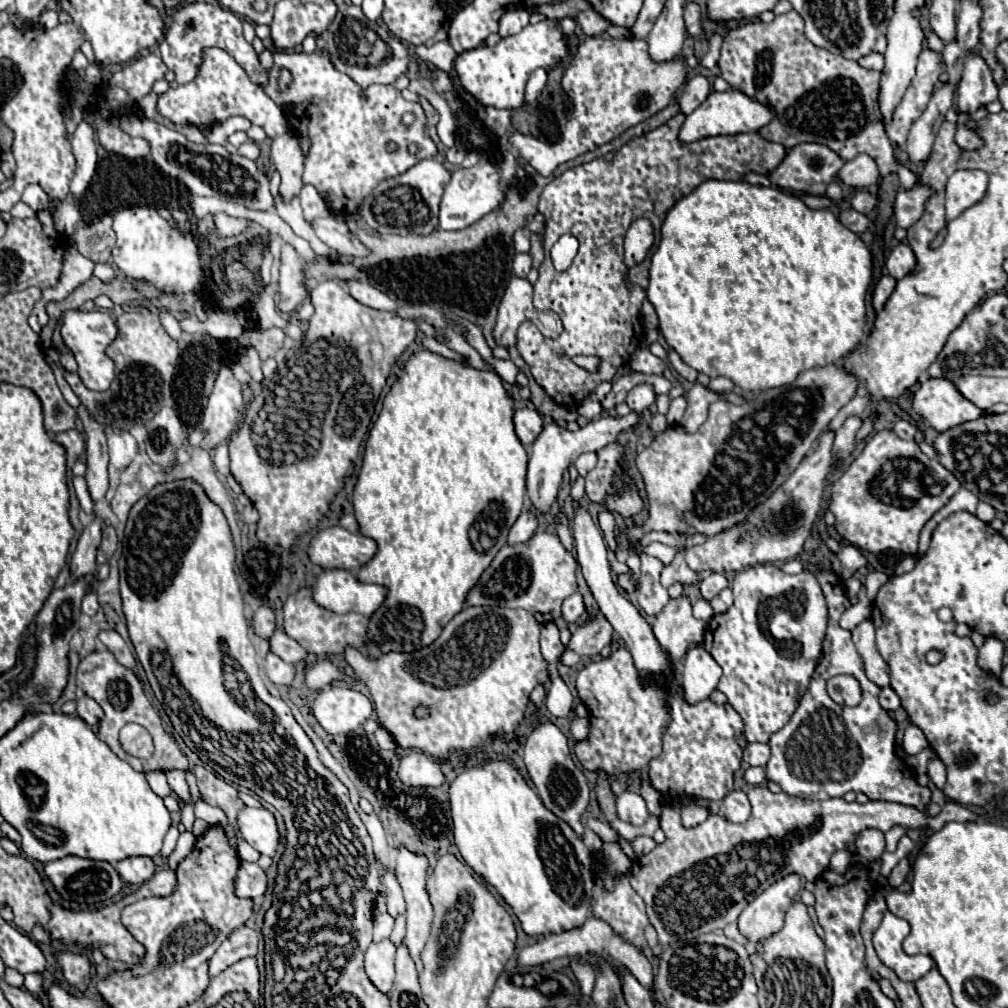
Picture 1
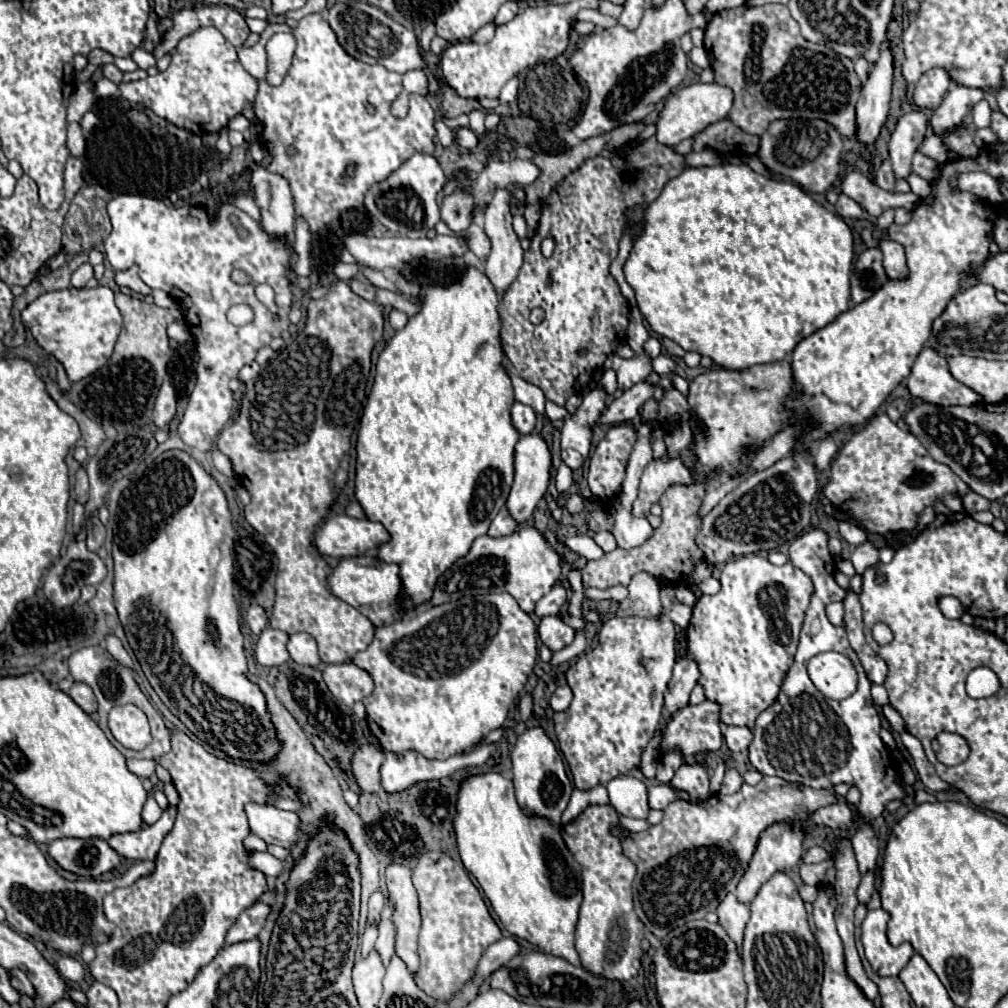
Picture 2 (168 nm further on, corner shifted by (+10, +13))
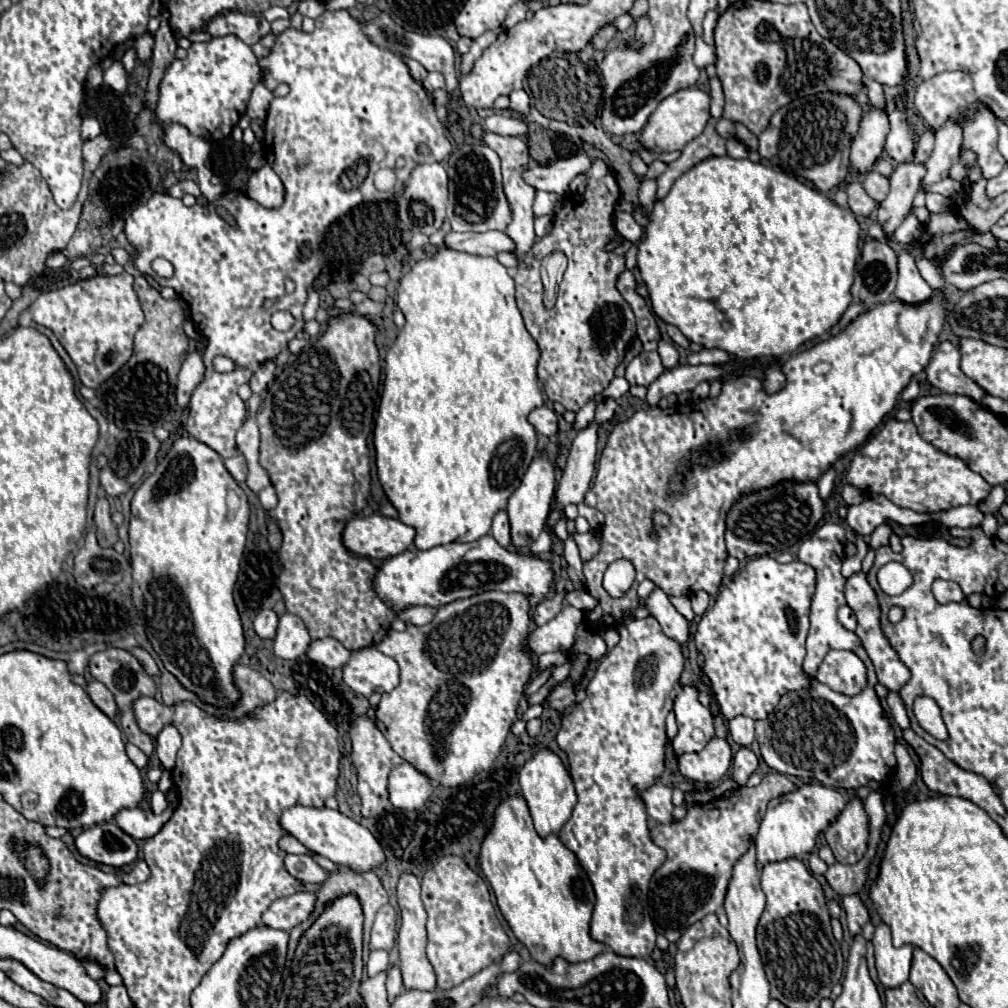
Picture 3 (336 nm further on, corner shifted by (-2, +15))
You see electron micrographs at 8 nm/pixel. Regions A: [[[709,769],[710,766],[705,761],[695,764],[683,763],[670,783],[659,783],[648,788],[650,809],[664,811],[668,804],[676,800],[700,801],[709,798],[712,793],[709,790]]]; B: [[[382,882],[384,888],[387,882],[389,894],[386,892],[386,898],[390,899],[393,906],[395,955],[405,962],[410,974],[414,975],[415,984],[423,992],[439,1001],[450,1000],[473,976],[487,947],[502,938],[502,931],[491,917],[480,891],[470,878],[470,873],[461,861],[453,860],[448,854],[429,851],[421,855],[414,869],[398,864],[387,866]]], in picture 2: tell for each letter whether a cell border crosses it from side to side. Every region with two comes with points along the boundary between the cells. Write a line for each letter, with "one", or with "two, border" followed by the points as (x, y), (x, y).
A: two, border (670, 782), (672, 785), (684, 789), (691, 799)
B: two, border (412, 869), (411, 883), (416, 892), (421, 918), (417, 937), (419, 966), (415, 975)

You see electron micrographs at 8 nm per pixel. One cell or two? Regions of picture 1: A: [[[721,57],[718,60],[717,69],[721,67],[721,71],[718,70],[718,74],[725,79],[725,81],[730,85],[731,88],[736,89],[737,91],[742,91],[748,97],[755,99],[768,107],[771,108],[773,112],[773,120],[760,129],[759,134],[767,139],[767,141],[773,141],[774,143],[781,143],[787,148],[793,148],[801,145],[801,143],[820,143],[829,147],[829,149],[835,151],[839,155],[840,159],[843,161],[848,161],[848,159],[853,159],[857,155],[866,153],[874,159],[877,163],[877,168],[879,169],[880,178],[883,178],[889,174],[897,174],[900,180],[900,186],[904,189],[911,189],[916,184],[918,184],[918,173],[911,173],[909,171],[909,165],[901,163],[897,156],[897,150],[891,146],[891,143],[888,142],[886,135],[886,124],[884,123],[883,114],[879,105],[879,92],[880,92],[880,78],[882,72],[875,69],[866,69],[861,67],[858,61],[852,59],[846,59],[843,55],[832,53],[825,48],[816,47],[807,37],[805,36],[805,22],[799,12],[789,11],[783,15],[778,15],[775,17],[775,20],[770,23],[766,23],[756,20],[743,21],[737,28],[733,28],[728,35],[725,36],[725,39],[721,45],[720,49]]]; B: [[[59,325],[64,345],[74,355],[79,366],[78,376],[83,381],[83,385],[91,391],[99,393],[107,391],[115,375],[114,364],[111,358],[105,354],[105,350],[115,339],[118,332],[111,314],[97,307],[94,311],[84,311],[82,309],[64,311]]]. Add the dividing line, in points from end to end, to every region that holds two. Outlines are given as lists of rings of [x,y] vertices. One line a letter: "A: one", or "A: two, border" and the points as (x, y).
A: one
B: one

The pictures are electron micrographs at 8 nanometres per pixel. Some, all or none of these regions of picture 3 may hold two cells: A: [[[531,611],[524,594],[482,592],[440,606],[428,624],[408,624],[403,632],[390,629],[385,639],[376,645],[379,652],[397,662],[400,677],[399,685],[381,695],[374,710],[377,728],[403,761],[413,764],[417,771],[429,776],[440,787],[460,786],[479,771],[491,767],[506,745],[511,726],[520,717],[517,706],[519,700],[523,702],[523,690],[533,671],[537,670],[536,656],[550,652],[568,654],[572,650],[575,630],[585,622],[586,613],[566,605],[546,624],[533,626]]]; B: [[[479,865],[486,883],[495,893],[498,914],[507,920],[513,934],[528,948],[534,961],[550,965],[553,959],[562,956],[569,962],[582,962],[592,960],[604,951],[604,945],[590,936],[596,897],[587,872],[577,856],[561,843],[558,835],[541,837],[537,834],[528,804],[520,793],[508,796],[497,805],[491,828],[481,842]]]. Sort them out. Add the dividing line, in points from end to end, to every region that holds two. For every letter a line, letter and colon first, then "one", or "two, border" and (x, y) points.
A: two, border (533, 626), (528, 633), (526, 647), (535, 656)
B: one

